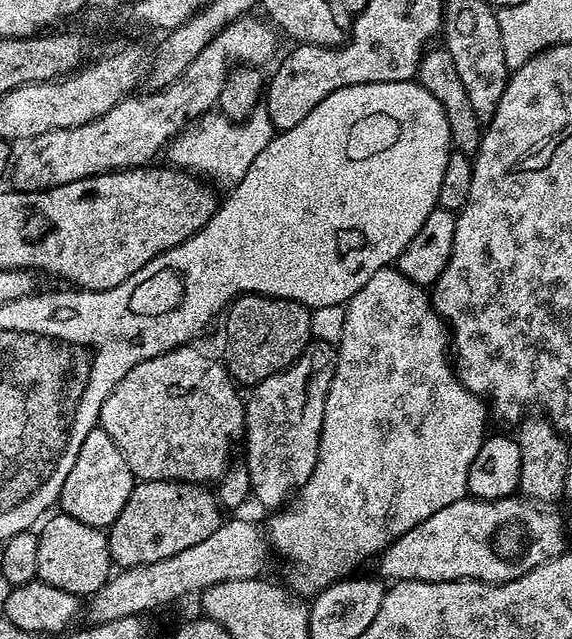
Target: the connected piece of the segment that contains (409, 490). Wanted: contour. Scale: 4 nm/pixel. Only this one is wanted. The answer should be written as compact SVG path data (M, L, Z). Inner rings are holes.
M395 268L379 270L354 292L354 296L344 306L346 312L346 324L342 328L342 336L336 350L336 371L331 382L328 383L328 395L326 396L326 408L322 416L322 432L318 444L318 460L314 464L314 472L310 480L300 487L298 496L293 497L283 508L277 509L276 514L266 525L266 537L271 549L276 550L284 558L289 558L296 565L296 570L288 574L287 585L297 595L315 596L328 586L339 582L341 578L355 575L367 558L375 559L391 542L398 540L410 528L422 524L434 512L442 512L446 504L454 504L460 498L468 494L468 477L470 476L470 464L474 464L474 456L478 456L478 448L482 448L489 429L490 411L485 399L480 395L470 392L456 376L453 359L450 357L450 330L443 318L436 312L432 305L429 291L425 287L414 284L402 272Z

